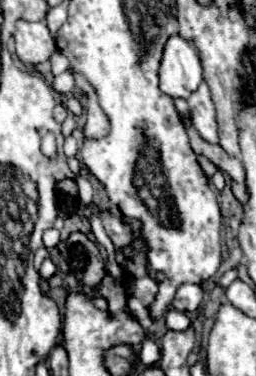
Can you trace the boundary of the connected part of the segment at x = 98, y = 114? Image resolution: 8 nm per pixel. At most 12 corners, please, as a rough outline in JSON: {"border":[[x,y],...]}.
{"border":[[83,75],[75,85],[87,91],[87,139],[103,137],[109,131],[109,119],[97,103],[93,87]]}

